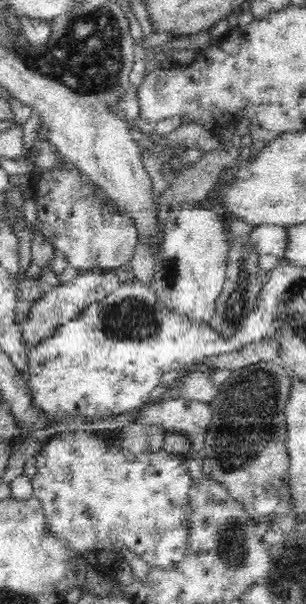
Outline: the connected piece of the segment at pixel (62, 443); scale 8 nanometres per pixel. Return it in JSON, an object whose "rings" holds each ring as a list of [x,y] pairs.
{"rings":[[[66,430],[47,439],[36,455],[36,475],[32,479],[33,495],[40,498],[51,529],[64,538],[75,553],[83,555],[93,550],[102,550],[116,552],[118,555],[124,547],[151,566],[171,566],[184,556],[185,527],[190,515],[188,499],[185,498],[192,483],[187,459],[183,454],[177,454],[176,467],[162,469],[160,450],[154,448],[132,454],[117,448],[108,448],[108,432]]]}

